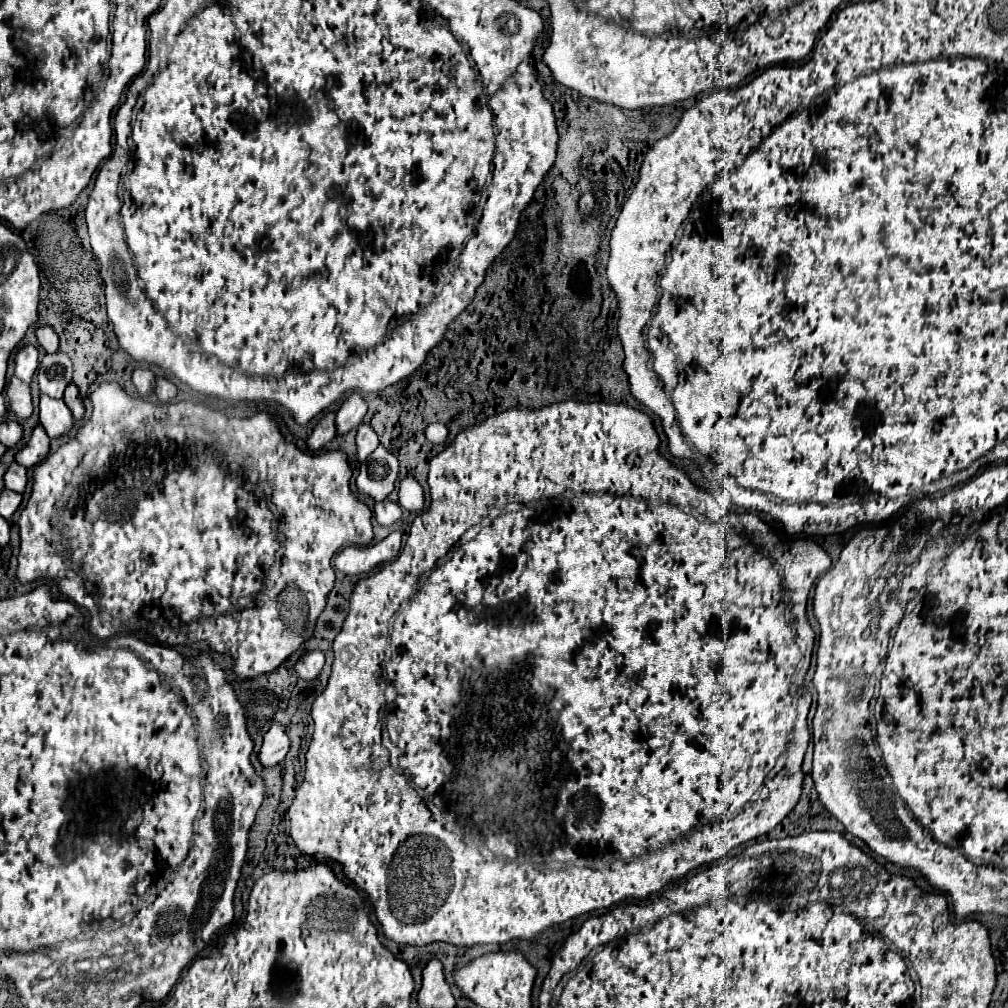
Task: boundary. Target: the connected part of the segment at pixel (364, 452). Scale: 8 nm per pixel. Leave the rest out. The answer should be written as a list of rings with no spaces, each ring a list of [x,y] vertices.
[[[362,424],[362,426],[358,426],[358,434],[356,434],[356,446],[358,446],[358,458],[364,462],[366,458],[368,458],[368,454],[372,454],[372,450],[374,448],[378,448],[378,434],[370,428],[370,426],[366,426],[366,424]]]

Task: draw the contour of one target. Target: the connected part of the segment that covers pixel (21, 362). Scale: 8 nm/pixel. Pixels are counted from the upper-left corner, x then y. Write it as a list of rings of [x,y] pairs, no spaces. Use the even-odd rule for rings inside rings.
[[[26,344],[24,348],[20,348],[20,350],[16,352],[14,362],[16,362],[14,374],[16,374],[22,382],[28,384],[28,382],[32,380],[34,372],[36,372],[36,368],[38,368],[38,350],[36,350],[34,346]]]

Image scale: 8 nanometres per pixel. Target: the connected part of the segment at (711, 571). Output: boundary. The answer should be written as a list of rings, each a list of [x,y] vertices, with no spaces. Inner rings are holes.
[[[568,400],[568,402],[560,402],[560,404],[552,404],[552,406],[544,406],[544,408],[538,408],[538,410],[518,410],[518,408],[512,408],[512,410],[506,410],[506,412],[502,412],[502,414],[496,414],[496,416],[490,416],[490,418],[488,418],[488,420],[486,420],[486,422],[482,422],[482,424],[476,424],[476,426],[470,426],[470,428],[466,428],[466,430],[462,430],[462,432],[460,432],[460,434],[458,434],[458,436],[456,436],[456,440],[454,440],[454,442],[452,442],[452,444],[450,444],[450,446],[446,446],[446,448],[444,448],[444,450],[442,450],[442,452],[440,452],[440,454],[438,454],[438,456],[436,456],[436,458],[432,458],[432,462],[430,462],[430,472],[428,472],[428,486],[430,486],[430,508],[428,508],[428,512],[424,512],[424,514],[422,514],[422,516],[416,516],[416,520],[414,520],[414,522],[412,522],[412,528],[410,528],[410,534],[408,534],[408,542],[406,542],[406,546],[404,546],[404,550],[402,550],[402,554],[400,554],[400,556],[398,556],[398,558],[396,558],[396,560],[394,560],[394,562],[388,562],[388,564],[384,564],[384,566],[382,566],[382,568],[380,568],[380,572],[374,572],[374,574],[372,574],[372,576],[368,576],[368,578],[364,578],[364,580],[360,580],[360,582],[358,582],[358,584],[356,584],[356,588],[354,588],[354,592],[352,592],[352,596],[350,596],[350,612],[348,612],[348,616],[346,616],[346,620],[344,620],[344,624],[342,624],[342,630],[340,630],[340,634],[338,634],[338,636],[336,636],[336,640],[334,640],[334,664],[332,664],[332,676],[330,676],[330,680],[328,680],[328,686],[326,686],[326,688],[324,688],[324,692],[322,692],[322,694],[320,694],[320,696],[318,696],[318,698],[316,698],[316,700],[314,700],[314,704],[312,704],[312,720],[314,720],[314,732],[312,732],[312,742],[310,742],[310,748],[308,748],[308,752],[306,752],[306,768],[304,768],[304,780],[302,780],[302,784],[300,784],[300,786],[298,786],[298,790],[296,790],[296,796],[294,796],[294,800],[292,800],[292,804],[290,804],[290,808],[288,808],[288,818],[290,818],[290,836],[292,836],[292,840],[294,840],[294,842],[296,842],[296,846],[298,846],[298,848],[300,848],[300,850],[302,850],[302,852],[306,852],[306,854],[308,854],[308,856],[316,856],[316,854],[322,854],[322,856],[328,856],[328,858],[330,858],[330,860],[334,860],[334,862],[338,862],[338,864],[342,864],[342,866],[344,866],[344,872],[346,872],[346,876],[348,876],[348,878],[350,878],[350,880],[352,880],[352,882],[354,882],[354,884],[356,884],[356,886],[358,886],[358,888],[360,888],[360,890],[364,890],[364,892],[366,892],[366,894],[368,894],[368,896],[370,896],[370,902],[372,902],[372,906],[374,906],[374,912],[376,912],[376,918],[378,918],[378,922],[380,922],[380,926],[382,926],[382,930],[384,930],[384,934],[386,934],[386,938],[390,938],[390,940],[394,940],[394,942],[400,942],[400,944],[414,944],[414,946],[426,946],[426,944],[432,944],[432,942],[450,942],[450,944],[456,944],[456,946],[476,946],[476,944],[504,944],[504,942],[510,942],[510,940],[514,940],[514,938],[518,938],[518,940],[530,940],[530,938],[534,938],[534,936],[538,936],[538,934],[540,934],[540,932],[542,932],[542,930],[546,930],[546,928],[548,928],[548,926],[554,926],[554,924],[562,924],[562,922],[566,922],[566,920],[568,920],[568,918],[576,918],[576,916],[582,916],[582,914],[588,914],[588,912],[592,912],[592,910],[602,910],[602,908],[606,908],[606,910],[608,910],[608,908],[612,908],[612,906],[614,906],[614,904],[620,904],[620,902],[626,902],[626,900],[644,900],[644,898],[648,898],[648,894],[652,894],[652,892],[658,892],[658,890],[660,890],[660,888],[662,888],[662,886],[664,886],[664,884],[668,884],[668,882],[672,882],[672,880],[678,880],[678,878],[682,878],[682,876],[686,876],[686,874],[688,874],[688,872],[690,872],[690,870],[694,870],[694,868],[698,868],[698,866],[702,866],[702,864],[710,864],[710,862],[714,862],[714,860],[718,860],[718,858],[722,858],[722,856],[726,856],[726,854],[728,854],[728,852],[730,852],[730,850],[732,850],[732,848],[736,848],[736,846],[740,846],[740,844],[744,844],[744,842],[748,842],[748,840],[754,840],[754,838],[758,838],[758,836],[762,836],[762,834],[766,834],[766,832],[770,832],[770,830],[772,830],[772,828],[774,828],[774,826],[778,826],[778,824],[780,824],[780,822],[782,822],[782,820],[784,820],[784,818],[786,818],[786,816],[788,816],[788,814],[790,814],[790,812],[792,812],[792,808],[794,808],[794,806],[796,806],[796,804],[798,804],[798,800],[800,800],[800,796],[802,796],[802,784],[804,784],[804,772],[802,772],[802,760],[804,760],[804,752],[806,752],[806,748],[808,748],[808,744],[809,744],[809,742],[810,742],[810,733],[809,733],[809,728],[808,728],[808,725],[807,725],[807,715],[808,715],[808,713],[809,713],[809,710],[810,710],[810,707],[811,707],[811,704],[812,704],[812,701],[811,701],[811,700],[808,700],[808,701],[804,701],[804,702],[805,702],[805,709],[804,709],[804,706],[803,706],[803,705],[801,705],[801,704],[803,704],[803,703],[794,703],[794,695],[795,695],[795,693],[796,693],[796,692],[797,692],[797,691],[799,691],[799,690],[800,690],[800,689],[802,689],[802,688],[804,688],[804,686],[805,686],[805,677],[806,677],[806,674],[807,674],[807,672],[808,672],[808,669],[809,669],[809,668],[810,668],[810,664],[811,664],[811,655],[812,655],[812,653],[813,653],[813,651],[812,651],[812,645],[813,645],[813,644],[815,644],[815,633],[814,633],[814,630],[812,630],[812,626],[811,626],[811,625],[810,625],[810,623],[809,623],[809,621],[808,621],[808,618],[806,618],[806,604],[808,604],[808,594],[810,594],[810,588],[812,588],[812,584],[814,584],[814,580],[816,580],[816,578],[818,578],[818,576],[822,576],[822,574],[824,574],[824,572],[826,572],[826,570],[828,570],[828,568],[830,568],[830,556],[828,556],[828,554],[826,554],[826,550],[824,550],[824,548],[822,548],[822,546],[820,546],[820,544],[816,544],[816,542],[814,542],[814,540],[810,540],[810,538],[784,538],[784,536],[780,536],[780,540],[778,540],[778,532],[776,532],[776,528],[774,528],[774,526],[772,526],[772,524],[768,524],[768,522],[764,522],[764,520],[762,520],[762,518],[758,518],[758,516],[756,516],[756,514],[750,514],[750,512],[748,512],[748,526],[746,526],[746,512],[744,512],[744,514],[730,514],[730,512],[724,512],[724,516],[722,516],[722,517],[721,517],[721,515],[722,515],[722,514],[720,514],[720,511],[719,511],[719,508],[720,508],[720,506],[719,506],[719,505],[718,505],[718,502],[716,502],[716,500],[714,500],[714,498],[712,498],[712,494],[708,494],[708,492],[706,492],[706,490],[702,490],[702,488],[696,488],[696,484],[694,484],[694,482],[692,482],[692,480],[690,480],[690,478],[688,478],[688,474],[686,474],[686,472],[684,472],[684,470],[680,470],[680,468],[676,468],[676,466],[672,466],[672,462],[670,462],[670,460],[666,460],[666,458],[664,458],[664,456],[660,456],[660,452],[658,452],[658,448],[660,448],[660,438],[658,438],[658,432],[656,432],[656,428],[654,428],[654,422],[652,422],[652,418],[650,418],[650,416],[648,416],[648,414],[644,414],[644,412],[640,412],[640,410],[636,410],[636,408],[630,408],[630,406],[626,406],[626,404],[606,404],[606,402],[574,402],[574,400]],[[550,454],[552,454],[552,462],[550,462],[550,466],[546,466],[546,458],[550,458]],[[454,456],[456,456],[456,458],[458,458],[458,460],[468,460],[468,458],[470,458],[470,460],[472,460],[472,458],[474,458],[474,460],[484,460],[484,462],[482,462],[482,464],[480,464],[480,468],[454,468]],[[514,462],[542,462],[542,466],[534,466],[534,474],[526,474],[526,478],[518,478],[518,482],[514,482],[514,490],[510,490],[510,500],[502,500],[502,502],[500,502],[500,504],[498,504],[498,506],[490,506],[490,502],[486,502],[486,498],[490,498],[490,494],[494,494],[494,486],[498,486],[498,478],[502,478],[502,470],[506,470],[506,466],[514,466]],[[696,512],[698,512],[698,513],[699,513],[699,514],[700,514],[700,515],[703,515],[703,516],[705,516],[705,517],[706,517],[706,518],[707,518],[707,519],[708,519],[708,520],[709,520],[709,521],[710,521],[710,522],[706,522],[706,518],[694,518],[694,514],[696,514]],[[478,518],[483,518],[483,520],[482,520],[482,521],[481,521],[481,522],[480,522],[480,523],[479,523],[479,524],[478,524],[478,525],[481,525],[481,530],[480,530],[480,532],[479,532],[479,533],[478,533],[478,535],[477,535],[477,536],[474,536],[474,534],[466,534],[466,530],[468,530],[468,528],[472,528],[472,527],[470,527],[470,526],[472,526],[472,524],[474,524],[474,522],[472,522],[472,520],[478,520]],[[460,536],[462,536],[462,537],[464,537],[464,538],[465,538],[465,540],[466,540],[466,542],[465,542],[465,543],[461,543],[461,538],[460,538]],[[388,638],[390,638],[390,660],[388,660],[388,662],[386,662],[386,678],[384,678],[384,680],[386,680],[386,690],[384,690],[384,696],[386,696],[386,706],[388,706],[388,708],[390,708],[390,712],[388,712],[388,722],[386,722],[386,726],[388,726],[388,734],[390,734],[390,742],[394,742],[394,744],[396,744],[396,746],[393,746],[393,750],[389,750],[389,749],[387,749],[387,748],[382,748],[382,746],[380,746],[380,716],[378,716],[378,710],[380,710],[380,704],[382,704],[382,702],[384,702],[384,696],[382,696],[382,688],[380,688],[380,680],[382,680],[382,660],[384,660],[384,650],[386,650],[386,646],[388,646]],[[482,738],[490,738],[490,750],[486,750],[486,754],[474,754],[474,742],[482,742]],[[787,746],[788,746],[788,758],[786,758],[786,766],[784,766],[784,768],[782,768],[782,770],[780,770],[780,772],[778,772],[778,774],[776,774],[776,778],[774,778],[774,780],[772,780],[772,779],[773,779],[773,778],[771,778],[771,779],[768,779],[768,778],[767,778],[767,777],[766,777],[766,776],[768,776],[768,774],[769,774],[769,773],[770,773],[770,772],[771,772],[771,771],[772,771],[772,770],[775,770],[775,769],[776,769],[776,768],[775,768],[775,765],[776,765],[776,763],[777,763],[777,761],[778,761],[778,756],[780,756],[780,754],[784,754],[784,752],[786,752],[786,750],[787,750]],[[417,788],[420,788],[420,790],[422,790],[422,792],[424,792],[424,794],[426,794],[426,796],[430,796],[430,798],[432,798],[432,802],[434,802],[434,804],[436,804],[436,806],[440,806],[440,808],[442,808],[442,810],[444,810],[444,812],[446,812],[446,814],[448,814],[448,816],[450,816],[450,818],[454,818],[454,822],[456,822],[456,826],[458,826],[458,828],[460,828],[460,830],[462,830],[462,834],[464,834],[464,836],[466,836],[466,837],[464,837],[464,838],[462,838],[462,837],[461,837],[461,836],[460,836],[460,835],[459,835],[459,834],[453,834],[453,833],[452,833],[452,832],[446,832],[446,830],[444,830],[444,826],[442,826],[442,824],[432,824],[432,814],[430,814],[430,810],[428,810],[428,808],[426,808],[426,804],[424,804],[424,802],[422,802],[422,798],[420,798],[420,797],[421,797],[421,795],[420,795],[420,793],[419,793],[419,792],[418,792],[418,789],[417,789]],[[546,804],[554,804],[554,818],[550,818],[550,814],[546,814]]]

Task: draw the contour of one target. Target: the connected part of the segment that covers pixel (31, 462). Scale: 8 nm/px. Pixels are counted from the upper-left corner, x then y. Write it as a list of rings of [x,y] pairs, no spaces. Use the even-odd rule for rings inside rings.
[[[36,426],[36,428],[32,430],[30,440],[24,444],[24,448],[18,450],[16,462],[22,464],[24,468],[32,468],[32,466],[36,466],[40,460],[46,458],[48,450],[50,450],[50,438],[48,438],[48,434],[44,432],[42,426]]]

